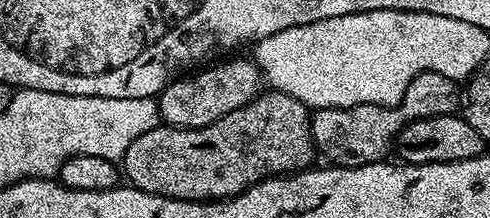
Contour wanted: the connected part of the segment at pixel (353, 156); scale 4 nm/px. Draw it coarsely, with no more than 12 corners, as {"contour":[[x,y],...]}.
{"contour":[[422,72],[397,106],[312,114],[329,163],[383,162],[400,129],[455,114],[457,79]]}

